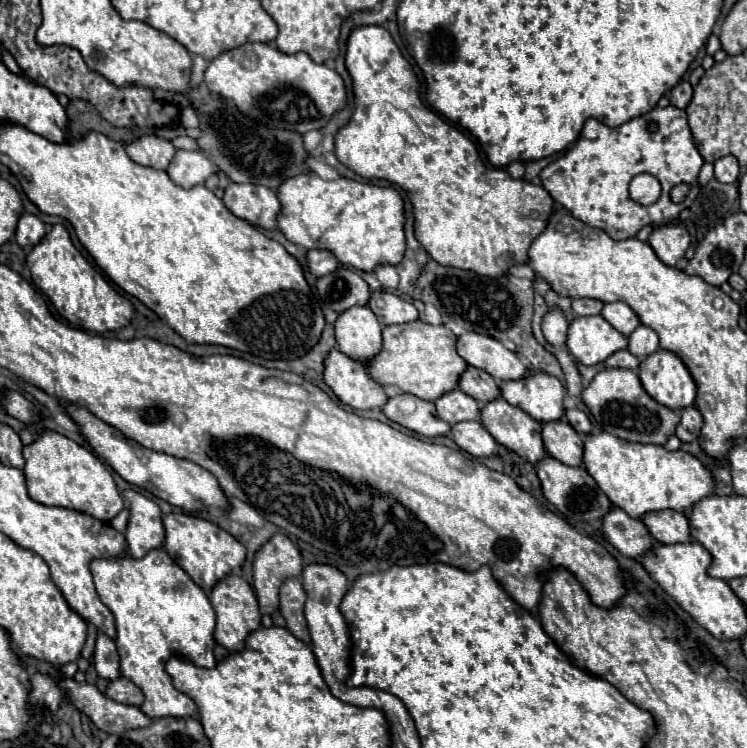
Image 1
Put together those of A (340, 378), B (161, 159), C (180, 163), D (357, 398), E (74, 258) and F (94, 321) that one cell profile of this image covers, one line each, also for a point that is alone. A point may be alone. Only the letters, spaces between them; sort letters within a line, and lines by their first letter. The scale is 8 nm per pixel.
A D
B
C
E F

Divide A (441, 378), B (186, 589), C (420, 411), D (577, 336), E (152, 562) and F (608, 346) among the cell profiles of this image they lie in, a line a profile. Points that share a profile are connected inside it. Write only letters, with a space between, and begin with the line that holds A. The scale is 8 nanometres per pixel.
A
B E
C
D F

